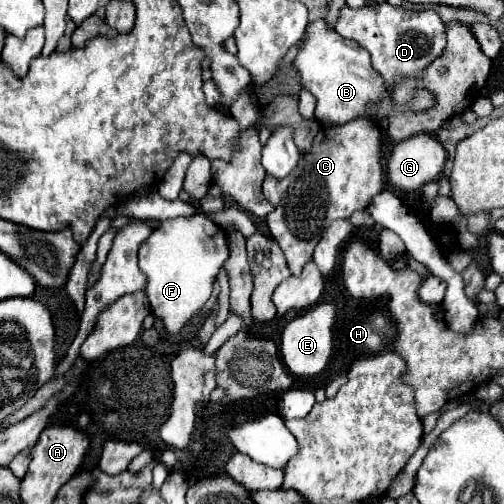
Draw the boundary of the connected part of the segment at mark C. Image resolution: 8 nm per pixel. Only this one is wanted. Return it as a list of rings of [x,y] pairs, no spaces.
[[[367,119],[323,127],[317,133],[311,151],[301,153],[299,165],[287,179],[273,179],[267,175],[263,181],[263,195],[275,205],[267,215],[267,227],[285,253],[291,273],[299,275],[303,265],[311,261],[313,249],[331,221],[349,219],[351,213],[363,211],[369,205],[369,199],[383,191],[383,185],[379,129]]]

